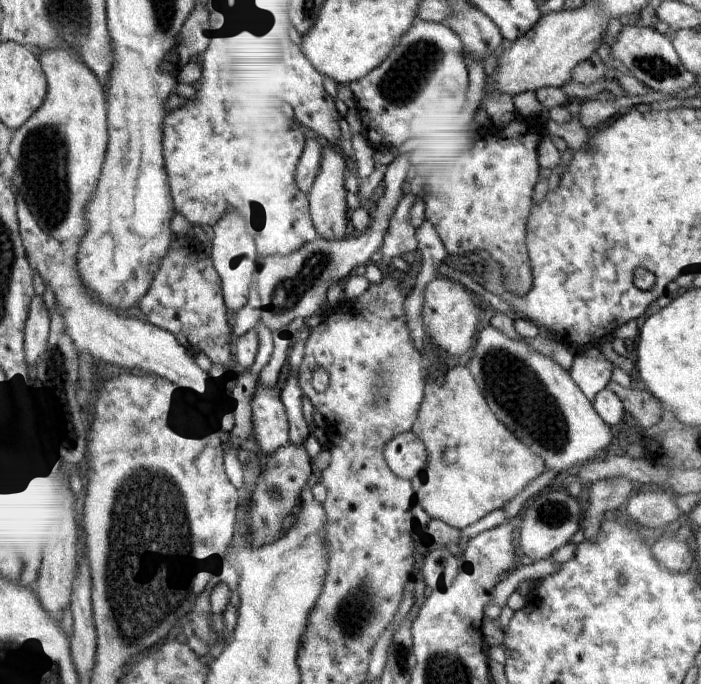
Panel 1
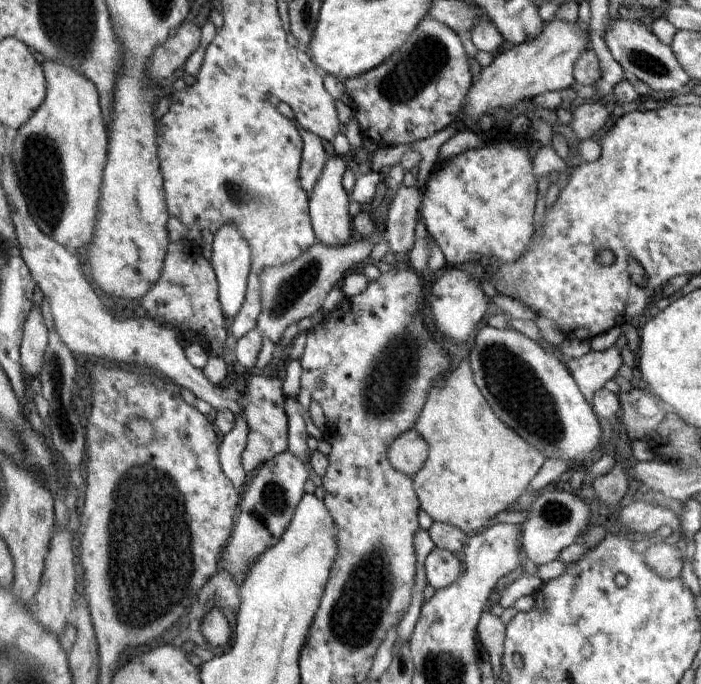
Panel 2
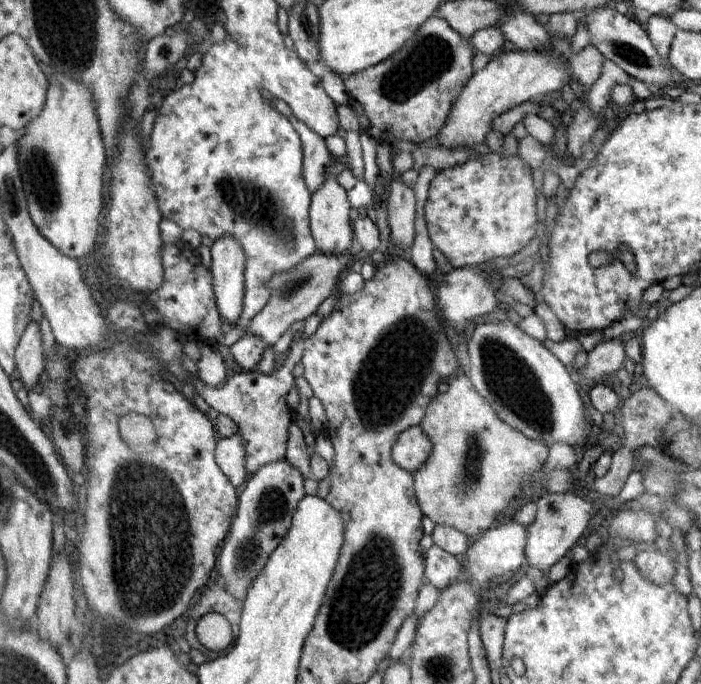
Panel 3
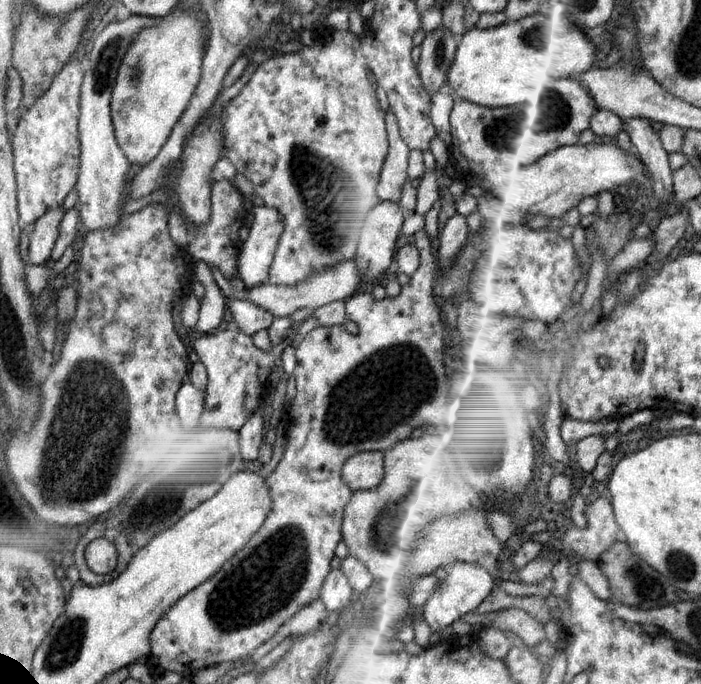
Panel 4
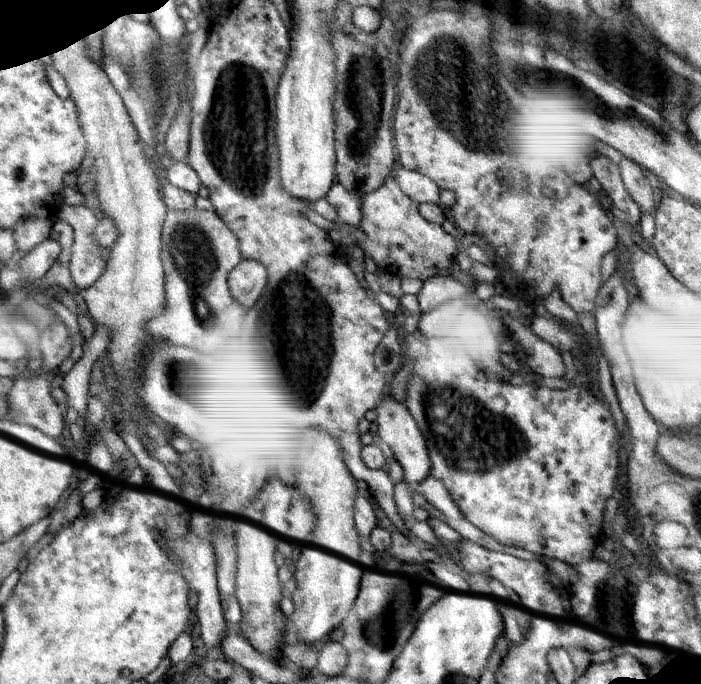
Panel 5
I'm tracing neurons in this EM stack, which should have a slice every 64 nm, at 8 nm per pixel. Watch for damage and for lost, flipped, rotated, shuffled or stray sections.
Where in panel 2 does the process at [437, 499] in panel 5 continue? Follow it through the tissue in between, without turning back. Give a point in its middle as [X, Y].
[314, 157]

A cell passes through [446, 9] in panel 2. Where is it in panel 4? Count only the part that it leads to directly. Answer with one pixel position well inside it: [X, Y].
[628, 96]

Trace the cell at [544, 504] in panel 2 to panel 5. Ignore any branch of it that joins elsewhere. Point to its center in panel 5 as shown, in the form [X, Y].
[85, 262]

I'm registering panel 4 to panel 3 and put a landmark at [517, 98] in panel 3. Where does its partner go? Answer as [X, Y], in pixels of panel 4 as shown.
[606, 184]

